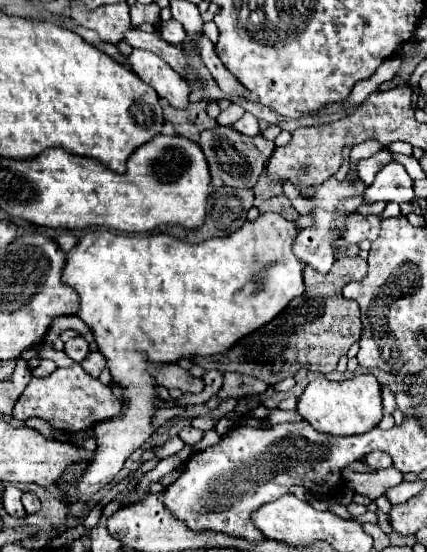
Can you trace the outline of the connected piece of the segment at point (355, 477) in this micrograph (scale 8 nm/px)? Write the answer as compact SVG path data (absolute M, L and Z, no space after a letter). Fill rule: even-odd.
M363 461L353 463L345 473L343 473L347 487L353 489L355 493L361 493L365 497L369 497L371 501L375 501L377 497L381 497L387 489L399 485L403 481L403 473L395 467L389 469L381 469L375 471L369 465L365 465Z

